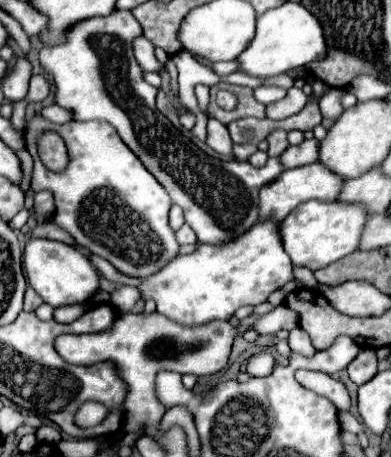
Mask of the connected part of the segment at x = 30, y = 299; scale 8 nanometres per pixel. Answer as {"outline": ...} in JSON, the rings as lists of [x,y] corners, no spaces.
{"outline":[[[28,287],[26,297],[24,297],[24,311],[36,311],[42,303],[44,303],[44,299],[32,287]]]}

